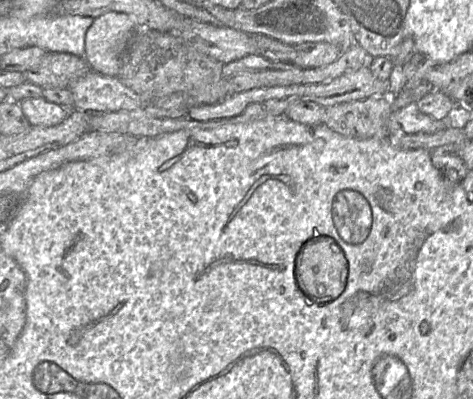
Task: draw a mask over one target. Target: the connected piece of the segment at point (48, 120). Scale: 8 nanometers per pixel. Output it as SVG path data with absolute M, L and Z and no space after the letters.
M29 98L19 102L23 114L31 126L50 127L63 122L69 110L51 103L45 98Z

